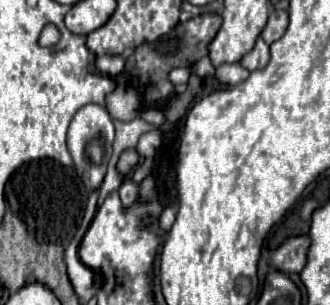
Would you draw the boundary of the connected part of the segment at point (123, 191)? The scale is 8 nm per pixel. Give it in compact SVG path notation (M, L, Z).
M125 181L119 188L119 195L124 207L130 207L136 200L140 183Z

